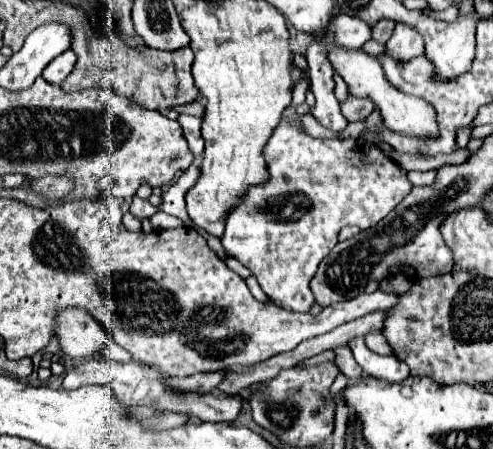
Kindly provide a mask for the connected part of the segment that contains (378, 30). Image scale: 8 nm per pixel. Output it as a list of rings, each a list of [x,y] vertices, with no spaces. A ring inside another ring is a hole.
[[[376,23],[372,27],[372,39],[378,43],[386,43],[392,35],[392,29],[394,29],[394,23]]]

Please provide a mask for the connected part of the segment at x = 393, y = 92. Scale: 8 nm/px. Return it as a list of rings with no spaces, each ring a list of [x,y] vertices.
[[[330,49],[330,61],[334,65],[334,69],[344,77],[344,81],[348,83],[348,91],[358,95],[358,97],[370,97],[374,101],[374,105],[380,109],[384,125],[392,131],[400,131],[406,135],[414,135],[414,137],[434,137],[436,135],[436,121],[434,121],[434,109],[420,97],[412,97],[406,95],[398,89],[394,89],[382,71],[382,65],[378,63],[376,57],[366,55],[360,49]]]

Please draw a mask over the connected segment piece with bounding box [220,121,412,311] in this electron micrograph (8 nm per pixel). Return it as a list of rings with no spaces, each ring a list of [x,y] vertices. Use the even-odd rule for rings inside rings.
[[[286,121],[280,123],[280,125],[276,127],[276,131],[272,133],[272,137],[268,139],[268,143],[266,143],[266,147],[264,147],[264,159],[266,159],[266,163],[268,163],[268,175],[270,175],[270,179],[264,181],[262,185],[252,185],[252,187],[242,195],[240,203],[238,203],[238,205],[228,213],[228,217],[226,217],[226,229],[224,229],[224,235],[222,235],[220,241],[222,241],[224,249],[226,249],[226,253],[228,253],[230,257],[236,257],[242,265],[246,265],[246,267],[252,271],[252,275],[258,279],[262,291],[264,291],[276,305],[280,305],[280,307],[284,307],[284,309],[290,309],[290,311],[308,311],[310,305],[314,303],[314,297],[312,297],[312,293],[310,293],[308,283],[310,283],[310,279],[314,277],[314,273],[316,273],[320,261],[322,261],[322,259],[334,249],[334,245],[338,243],[338,231],[340,231],[342,227],[346,227],[346,225],[356,225],[356,227],[360,227],[360,229],[370,229],[370,227],[374,227],[378,221],[382,221],[382,219],[406,197],[406,193],[410,193],[412,185],[410,185],[408,179],[406,179],[406,171],[404,171],[402,167],[398,167],[388,155],[384,155],[384,153],[378,149],[378,145],[368,143],[368,141],[362,141],[362,139],[314,139],[314,137],[308,137],[306,133],[302,133],[302,131],[298,129],[296,123],[286,123]]]

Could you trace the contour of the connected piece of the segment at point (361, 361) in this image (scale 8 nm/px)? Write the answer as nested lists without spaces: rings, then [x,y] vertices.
[[[356,337],[354,341],[350,341],[348,347],[352,349],[356,363],[358,363],[358,365],[364,369],[364,373],[370,375],[370,377],[386,379],[386,381],[404,381],[404,379],[410,375],[410,373],[408,373],[408,367],[406,367],[402,361],[398,361],[398,357],[394,357],[394,355],[382,357],[382,355],[370,351],[370,349],[364,345],[364,339],[362,339],[362,337]]]

